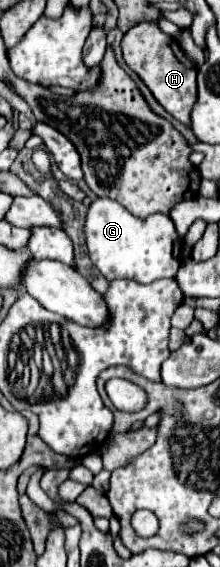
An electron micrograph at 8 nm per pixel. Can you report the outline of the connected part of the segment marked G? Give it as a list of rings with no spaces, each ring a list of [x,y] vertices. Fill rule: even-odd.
[[[102,200],[98,206],[96,206],[96,202],[92,202],[90,208],[88,208],[84,232],[86,232],[90,260],[96,264],[96,268],[108,280],[128,278],[128,280],[136,280],[136,282],[142,282],[142,284],[150,284],[150,282],[156,282],[156,280],[162,280],[162,278],[174,278],[174,274],[178,272],[178,266],[180,266],[180,260],[182,260],[182,254],[180,254],[182,246],[178,242],[176,228],[166,214],[152,214],[152,216],[142,220],[142,218],[130,214],[124,206],[120,206],[114,200]]]

